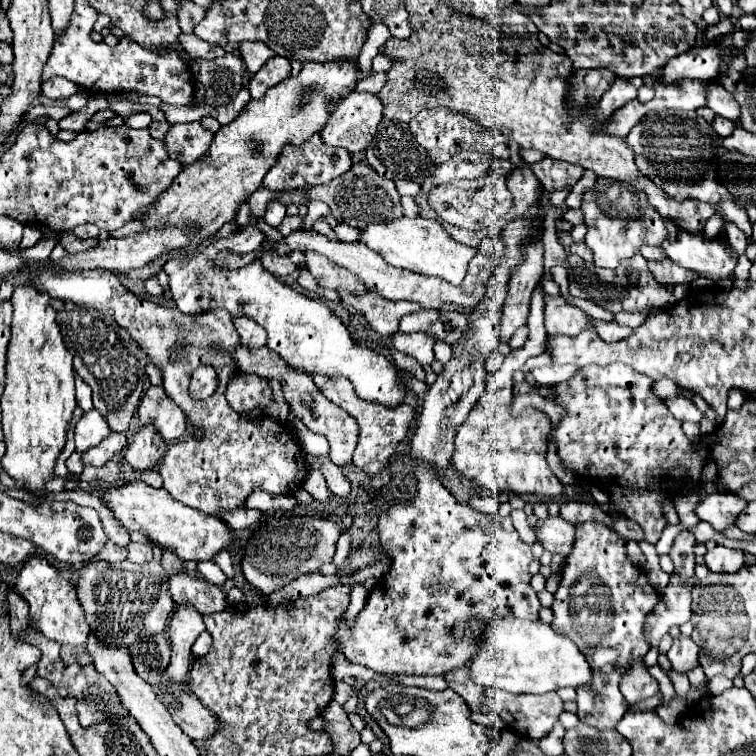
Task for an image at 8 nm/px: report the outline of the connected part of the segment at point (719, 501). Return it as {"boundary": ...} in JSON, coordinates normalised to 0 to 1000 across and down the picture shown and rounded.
{"boundary":[[[944,651],[923,664],[921,680],[926,688],[939,690],[950,706],[958,706],[966,696],[974,696],[974,685],[984,675],[984,669],[987,664],[974,653]]]}

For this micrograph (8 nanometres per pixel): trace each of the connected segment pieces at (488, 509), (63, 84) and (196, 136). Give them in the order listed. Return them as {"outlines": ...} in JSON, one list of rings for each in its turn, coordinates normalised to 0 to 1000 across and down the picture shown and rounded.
{"outlines":[[[[638,656],[638,659],[624,659],[620,668],[638,677],[638,680],[653,680],[659,675],[659,661],[653,660],[656,656]]],[[[69,101],[66,106],[56,108],[53,119],[56,119],[56,124],[58,124],[61,130],[74,132],[74,130],[90,130],[90,127],[95,127],[103,116],[101,116],[101,111],[98,111],[98,108],[90,108],[87,103]]],[[[265,161],[251,164],[230,164],[217,183],[220,198],[225,209],[249,209],[259,212],[275,198],[275,188],[280,188],[283,177],[265,167]]]]}

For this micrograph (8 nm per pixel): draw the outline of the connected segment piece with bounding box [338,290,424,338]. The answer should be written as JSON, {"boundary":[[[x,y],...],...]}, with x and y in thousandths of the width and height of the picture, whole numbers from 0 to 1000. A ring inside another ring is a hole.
{"boundary":[[[452,384],[447,389],[450,389],[452,402],[458,402],[460,407],[466,405],[471,413],[481,415],[489,434],[500,439],[505,447],[516,447],[519,442],[526,439],[526,423],[534,415],[561,410],[550,399],[513,399],[511,394],[505,394],[497,386],[471,392],[471,389],[460,389]]]}

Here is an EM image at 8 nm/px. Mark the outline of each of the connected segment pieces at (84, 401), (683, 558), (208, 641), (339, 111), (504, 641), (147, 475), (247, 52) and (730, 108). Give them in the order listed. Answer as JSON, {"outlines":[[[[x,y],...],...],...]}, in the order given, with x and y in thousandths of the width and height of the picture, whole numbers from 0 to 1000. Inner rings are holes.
{"outlines":[[[[99,500],[99,526],[102,536],[111,545],[116,545],[124,540],[122,517],[107,500]]],[[[894,712],[886,738],[892,743],[892,759],[899,759],[899,765],[918,765],[918,712]]],[[[267,836],[265,844],[259,844],[259,849],[257,849],[257,854],[254,854],[254,865],[257,865],[259,870],[267,870],[270,865],[275,865],[278,857],[280,857],[280,841],[278,841],[275,836]]],[[[466,122],[455,127],[455,132],[450,132],[447,140],[439,146],[437,159],[423,175],[426,184],[435,193],[458,196],[463,204],[481,200],[497,177],[497,167],[505,159],[505,148],[508,140],[500,127],[484,122]]],[[[656,817],[643,831],[635,865],[622,876],[619,886],[630,905],[640,910],[656,907],[677,918],[722,918],[746,907],[780,907],[783,902],[783,886],[765,854],[754,844],[735,839],[728,825],[714,820],[698,823],[685,817]]],[[[190,622],[190,624],[180,624],[175,635],[183,635],[183,638],[193,638],[193,640],[198,640],[198,643],[204,643],[204,646],[216,644],[216,635],[212,632],[209,622]]],[[[320,56],[317,74],[323,77],[328,98],[339,98],[349,87],[349,82],[365,77],[365,71],[354,61],[349,61],[347,56]]],[[[947,114],[937,122],[937,143],[942,143],[947,151],[976,161],[979,159],[979,140],[974,140],[974,132],[966,122],[960,122],[955,114]]]]}

